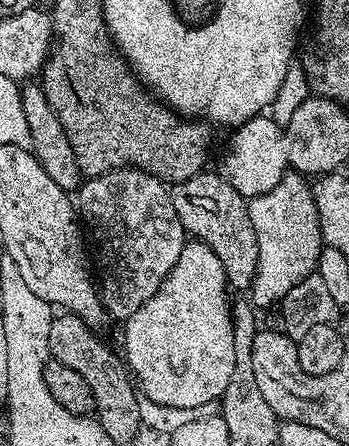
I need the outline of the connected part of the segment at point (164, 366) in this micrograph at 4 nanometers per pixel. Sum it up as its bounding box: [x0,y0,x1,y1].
[124,239,236,410]

